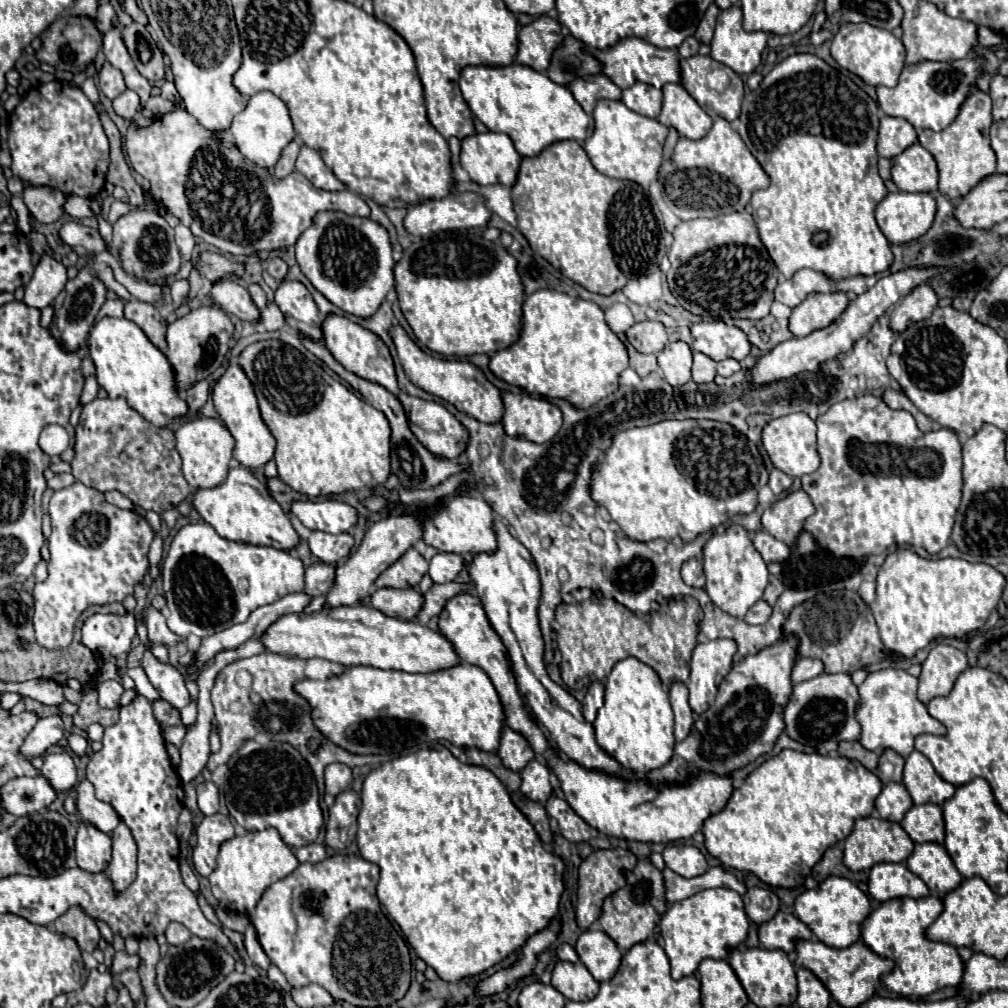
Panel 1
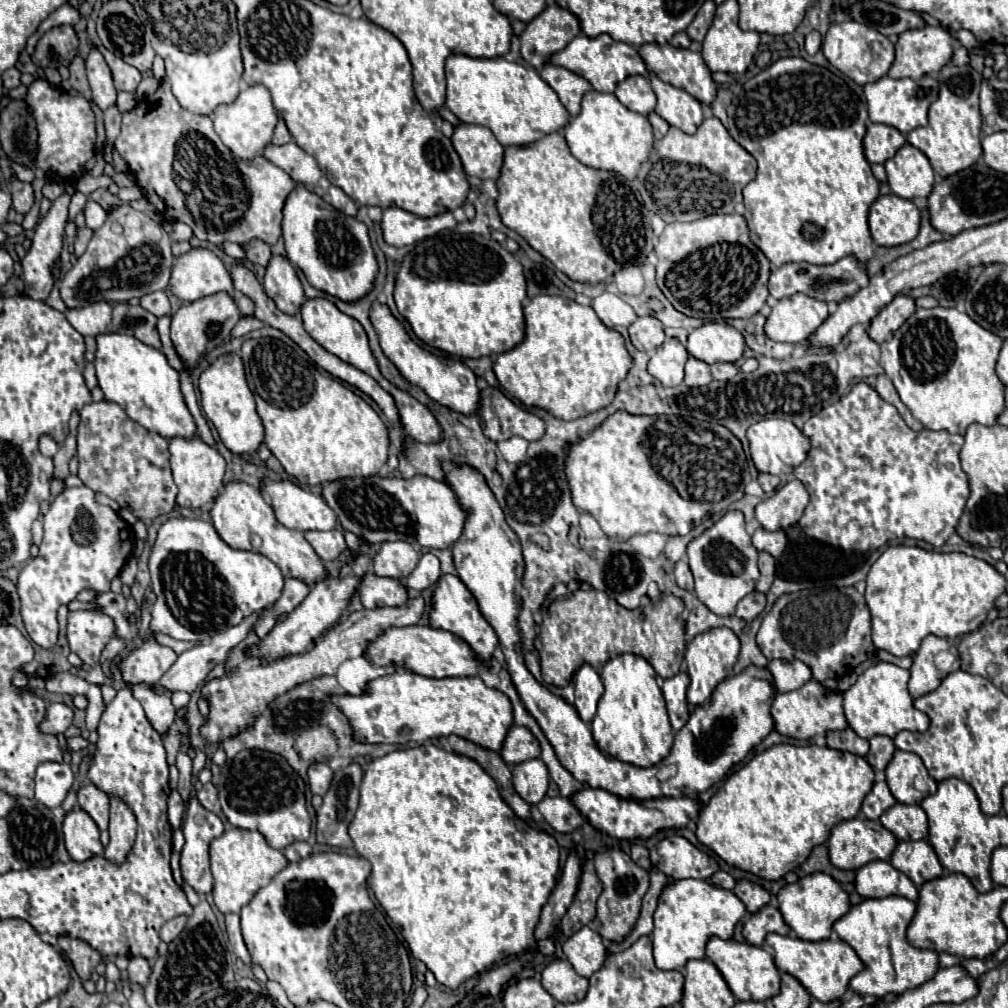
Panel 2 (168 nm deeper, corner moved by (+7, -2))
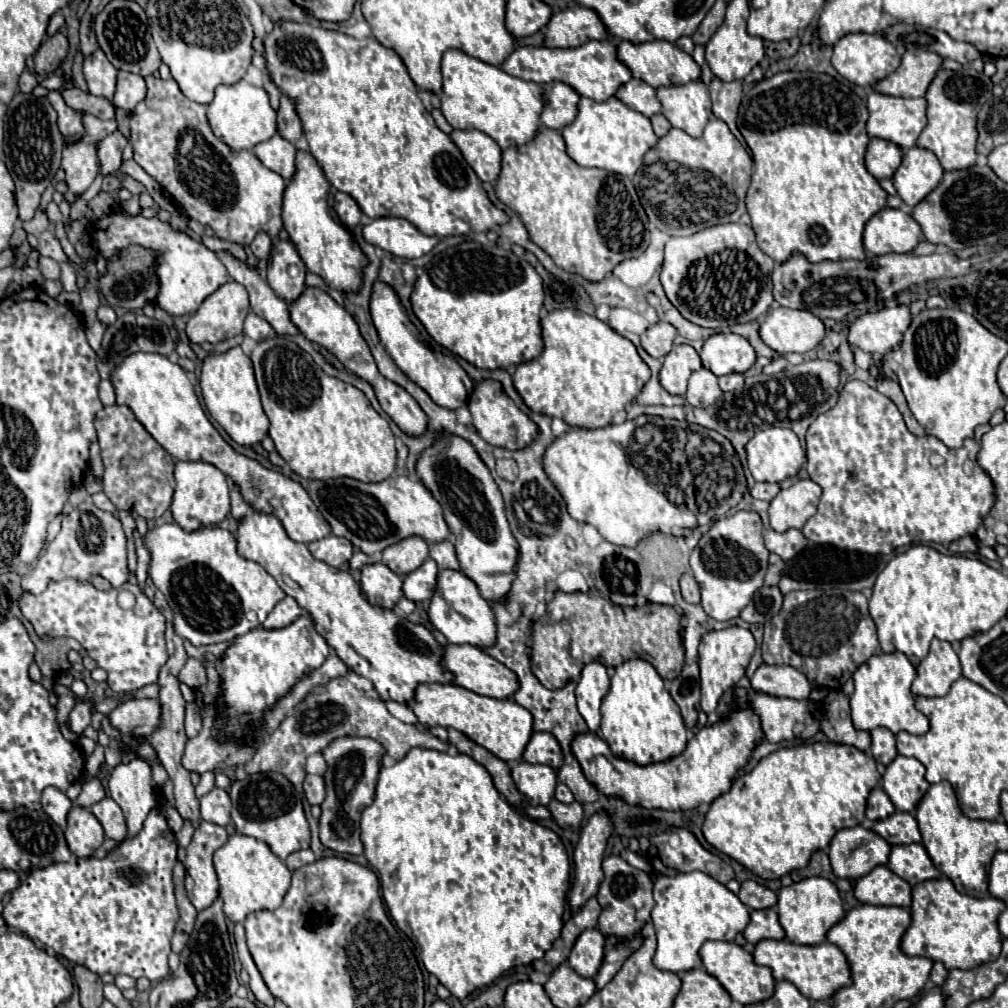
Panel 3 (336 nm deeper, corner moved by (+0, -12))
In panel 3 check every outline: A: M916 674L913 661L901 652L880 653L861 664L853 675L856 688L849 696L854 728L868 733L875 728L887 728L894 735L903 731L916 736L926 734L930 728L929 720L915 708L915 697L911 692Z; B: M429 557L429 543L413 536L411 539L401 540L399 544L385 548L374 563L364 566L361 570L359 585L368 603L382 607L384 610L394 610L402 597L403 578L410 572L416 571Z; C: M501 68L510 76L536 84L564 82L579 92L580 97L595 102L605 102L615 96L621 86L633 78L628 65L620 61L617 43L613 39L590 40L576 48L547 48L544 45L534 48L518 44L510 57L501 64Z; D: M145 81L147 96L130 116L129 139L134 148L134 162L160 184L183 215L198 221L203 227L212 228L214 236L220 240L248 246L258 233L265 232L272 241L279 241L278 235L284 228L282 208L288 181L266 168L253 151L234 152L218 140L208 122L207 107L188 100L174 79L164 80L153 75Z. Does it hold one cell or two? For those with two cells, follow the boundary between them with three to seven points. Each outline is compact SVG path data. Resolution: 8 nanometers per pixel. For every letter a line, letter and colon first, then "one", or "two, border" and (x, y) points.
A: one
B: two, border (377, 558), (389, 567), (402, 579)
C: one
D: one

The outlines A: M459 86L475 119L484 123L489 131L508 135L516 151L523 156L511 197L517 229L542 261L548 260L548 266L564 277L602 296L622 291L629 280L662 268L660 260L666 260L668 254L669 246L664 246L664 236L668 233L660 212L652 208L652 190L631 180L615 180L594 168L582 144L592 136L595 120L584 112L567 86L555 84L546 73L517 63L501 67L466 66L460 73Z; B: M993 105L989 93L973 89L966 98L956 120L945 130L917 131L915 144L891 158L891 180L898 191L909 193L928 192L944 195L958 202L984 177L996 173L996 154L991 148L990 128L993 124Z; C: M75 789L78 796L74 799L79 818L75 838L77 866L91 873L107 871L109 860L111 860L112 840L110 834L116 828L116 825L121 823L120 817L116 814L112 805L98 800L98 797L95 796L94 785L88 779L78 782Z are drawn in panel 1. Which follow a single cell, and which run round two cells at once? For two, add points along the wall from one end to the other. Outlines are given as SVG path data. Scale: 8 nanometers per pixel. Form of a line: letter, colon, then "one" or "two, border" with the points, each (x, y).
A: two, border (581, 144), (574, 139), (555, 141), (537, 155), (523, 157)
B: two, border (916, 141), (935, 161), (938, 170), (937, 191)
C: two, border (79, 820), (91, 823), (101, 831), (109, 834)

